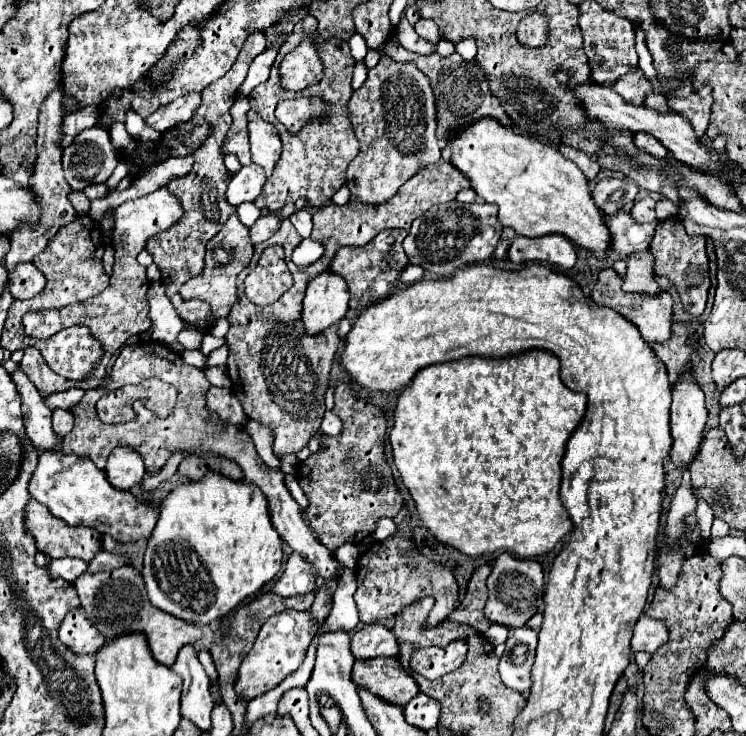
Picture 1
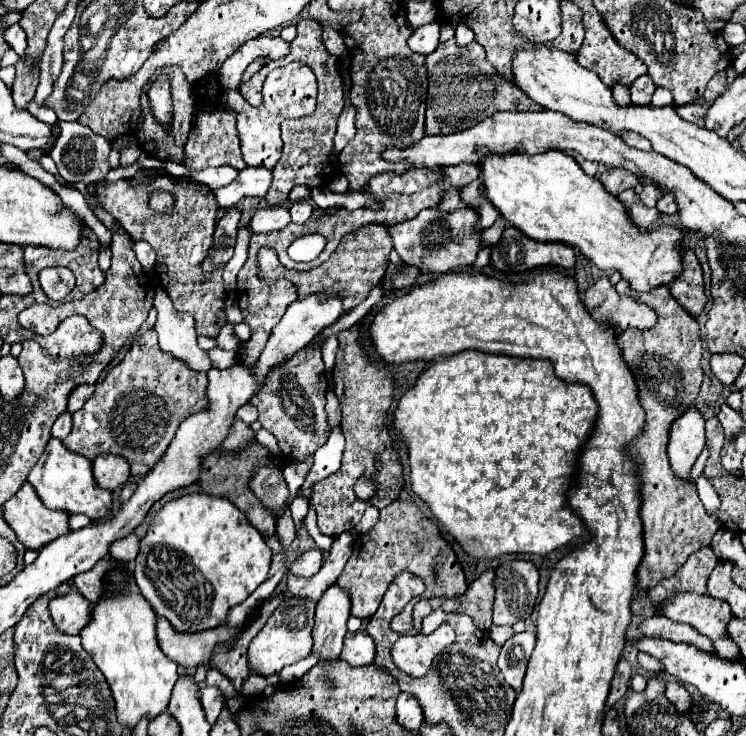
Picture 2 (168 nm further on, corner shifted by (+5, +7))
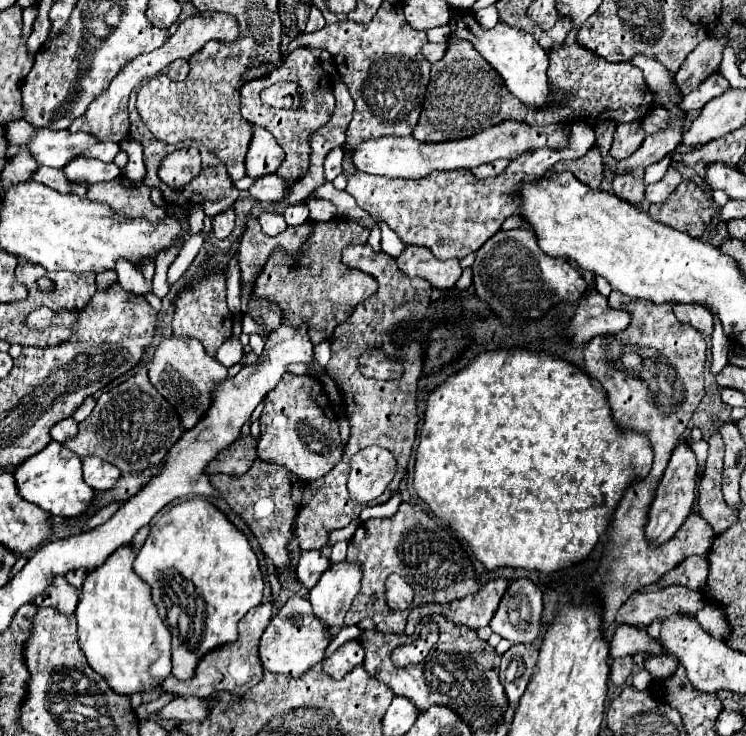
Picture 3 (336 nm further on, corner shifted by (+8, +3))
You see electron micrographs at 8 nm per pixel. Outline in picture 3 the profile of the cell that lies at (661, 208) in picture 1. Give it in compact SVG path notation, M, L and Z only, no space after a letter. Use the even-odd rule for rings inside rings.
M683 180L667 202L649 206L649 216L671 228L689 232L693 238L703 236L717 212L719 204L691 180Z

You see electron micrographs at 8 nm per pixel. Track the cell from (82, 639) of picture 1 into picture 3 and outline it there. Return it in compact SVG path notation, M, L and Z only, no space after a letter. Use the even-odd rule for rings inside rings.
M55 576L51 582L51 588L47 588L43 594L39 594L33 604L35 606L53 606L59 608L59 612L73 614L79 602L79 592L67 584L65 576Z

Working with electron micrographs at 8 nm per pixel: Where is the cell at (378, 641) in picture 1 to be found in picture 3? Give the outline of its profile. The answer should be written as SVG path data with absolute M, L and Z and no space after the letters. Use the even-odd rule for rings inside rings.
M357 640L345 642L329 658L323 660L323 672L335 680L341 680L355 666L363 664L363 656L365 656L365 652Z

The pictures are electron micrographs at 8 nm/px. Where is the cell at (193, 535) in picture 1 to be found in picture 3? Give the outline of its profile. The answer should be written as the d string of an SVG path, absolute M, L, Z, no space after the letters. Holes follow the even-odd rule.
M191 498L165 512L139 550L133 562L133 570L151 586L155 606L159 608L159 614L173 636L171 676L175 676L177 680L193 678L195 668L203 656L221 648L223 644L235 642L239 636L239 620L263 600L263 576L249 540L227 520L221 510L217 510L205 498Z

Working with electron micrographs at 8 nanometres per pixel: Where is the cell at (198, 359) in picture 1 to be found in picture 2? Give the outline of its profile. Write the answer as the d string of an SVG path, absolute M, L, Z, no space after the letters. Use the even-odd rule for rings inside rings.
M212 348L206 352L210 356L210 362L212 362L212 368L230 368L236 360L236 352L226 352L226 350L220 350L220 348Z

